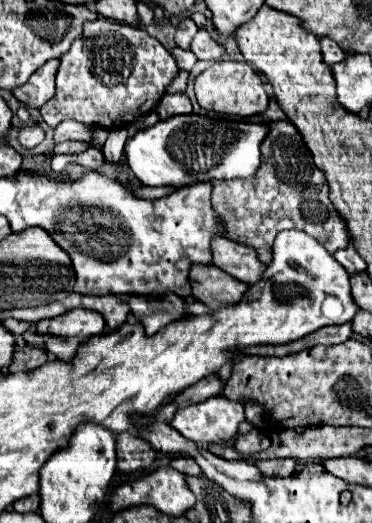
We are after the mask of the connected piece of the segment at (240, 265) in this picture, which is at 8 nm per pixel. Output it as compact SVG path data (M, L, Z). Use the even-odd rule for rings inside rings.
M218 234L212 240L212 264L222 268L236 280L242 280L244 284L258 282L262 278L262 272L266 270L266 266L258 260L254 248L230 242Z

